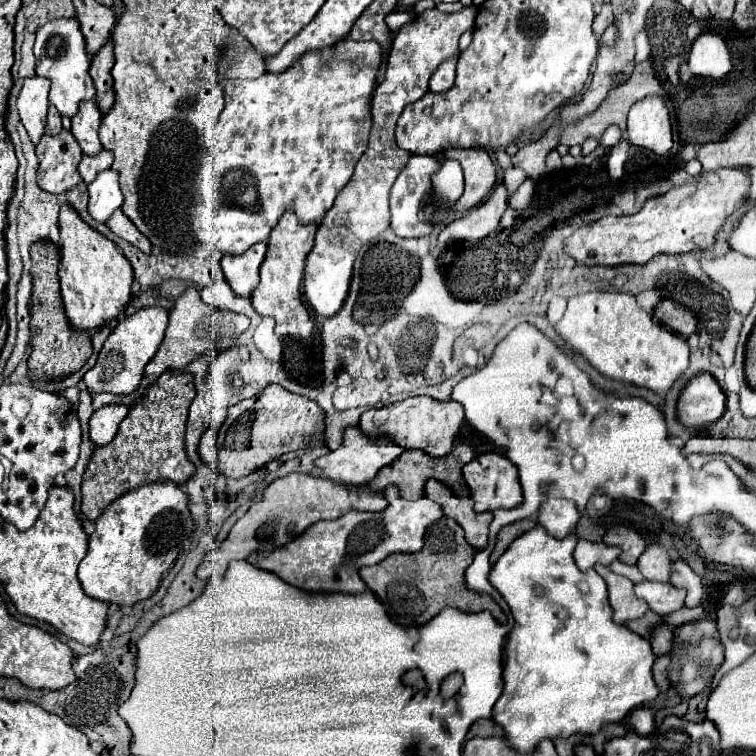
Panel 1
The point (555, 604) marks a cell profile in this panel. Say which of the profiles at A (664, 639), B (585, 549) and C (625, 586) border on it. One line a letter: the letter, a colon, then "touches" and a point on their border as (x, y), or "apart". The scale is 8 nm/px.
A: touches (651, 648)
B: touches (576, 563)
C: touches (607, 597)

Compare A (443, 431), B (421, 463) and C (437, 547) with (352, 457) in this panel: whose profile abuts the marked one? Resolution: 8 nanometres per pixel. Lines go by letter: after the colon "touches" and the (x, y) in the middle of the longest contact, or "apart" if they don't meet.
A: touches (364, 432)
B: touches (384, 466)
C: apart

